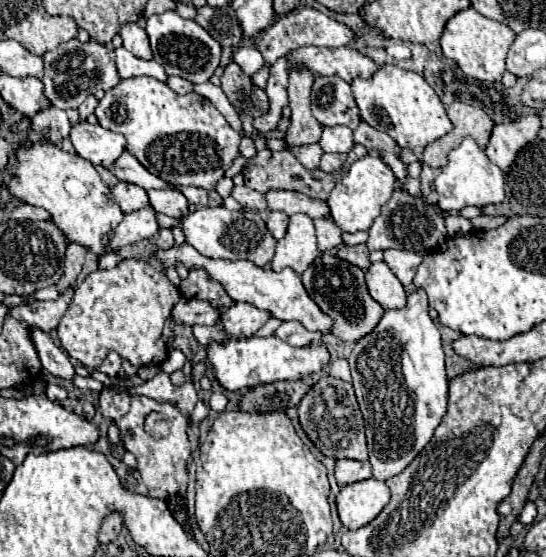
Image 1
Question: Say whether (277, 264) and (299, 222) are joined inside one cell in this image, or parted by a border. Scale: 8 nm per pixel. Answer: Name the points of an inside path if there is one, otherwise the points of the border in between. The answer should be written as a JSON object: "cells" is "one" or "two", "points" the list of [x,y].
{"cells":"one","points":[[296,246]]}

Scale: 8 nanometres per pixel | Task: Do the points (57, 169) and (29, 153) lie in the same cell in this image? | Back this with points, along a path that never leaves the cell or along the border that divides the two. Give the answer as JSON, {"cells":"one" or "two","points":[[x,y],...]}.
{"cells":"one","points":[[43,163]]}

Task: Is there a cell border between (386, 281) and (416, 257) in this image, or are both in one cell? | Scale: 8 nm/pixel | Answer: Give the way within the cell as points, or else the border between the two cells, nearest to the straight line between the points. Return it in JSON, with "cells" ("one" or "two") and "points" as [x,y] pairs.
{"cells":"two","points":[[383,261],[388,265],[388,268],[390,268],[390,270],[392,270],[392,272],[396,275],[396,278],[400,280],[402,286],[406,288]]}

